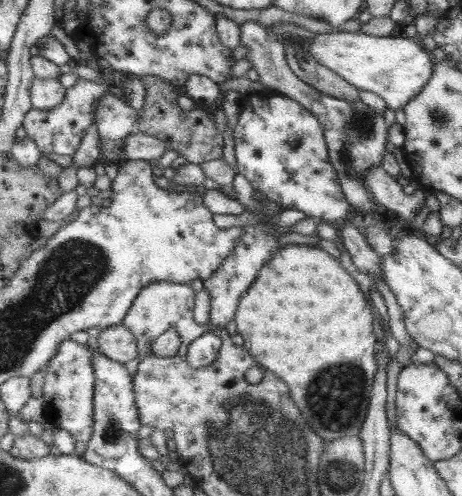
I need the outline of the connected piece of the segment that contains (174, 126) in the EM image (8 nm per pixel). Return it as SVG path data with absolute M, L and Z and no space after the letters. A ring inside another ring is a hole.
M145 74L140 77L148 89L147 105L141 111L141 133L163 139L168 148L177 151L188 161L199 165L223 157L225 154L225 138L223 138L221 130L217 128L215 120L207 114L206 107L197 107L194 111L185 112L177 102L177 98L181 96L177 86L171 85L169 80L165 80L161 76Z

